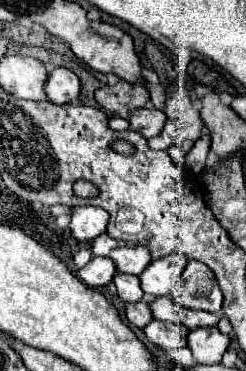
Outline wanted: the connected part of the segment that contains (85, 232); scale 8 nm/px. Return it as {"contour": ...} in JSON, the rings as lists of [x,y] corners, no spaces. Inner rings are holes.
{"contour":[[[75,207],[71,213],[71,235],[77,241],[93,241],[93,237],[105,233],[109,213],[101,207]]]}

